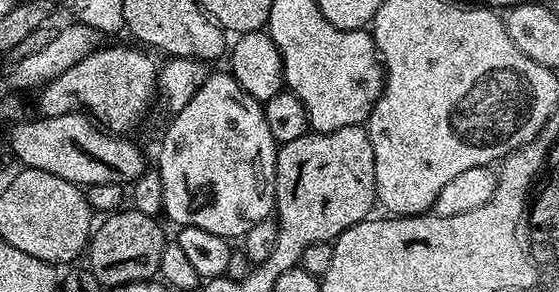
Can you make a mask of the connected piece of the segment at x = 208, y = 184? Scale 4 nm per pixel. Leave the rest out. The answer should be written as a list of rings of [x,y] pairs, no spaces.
[[[222,69],[222,71],[216,72],[215,75],[214,72],[207,74],[204,85],[198,87],[192,101],[188,101],[188,105],[184,105],[184,109],[173,112],[172,118],[174,120],[167,125],[166,132],[162,135],[162,148],[158,151],[158,163],[156,163],[156,170],[160,173],[160,181],[164,185],[162,210],[165,218],[170,218],[175,223],[175,228],[195,227],[196,229],[205,229],[207,233],[216,233],[227,241],[237,240],[239,237],[246,235],[248,229],[252,229],[266,219],[271,218],[274,211],[274,166],[276,165],[279,144],[275,143],[272,133],[268,129],[263,104],[259,103],[256,97],[252,97],[252,93],[245,91],[240,85],[240,81],[236,81],[236,77],[231,75],[229,70]]]

